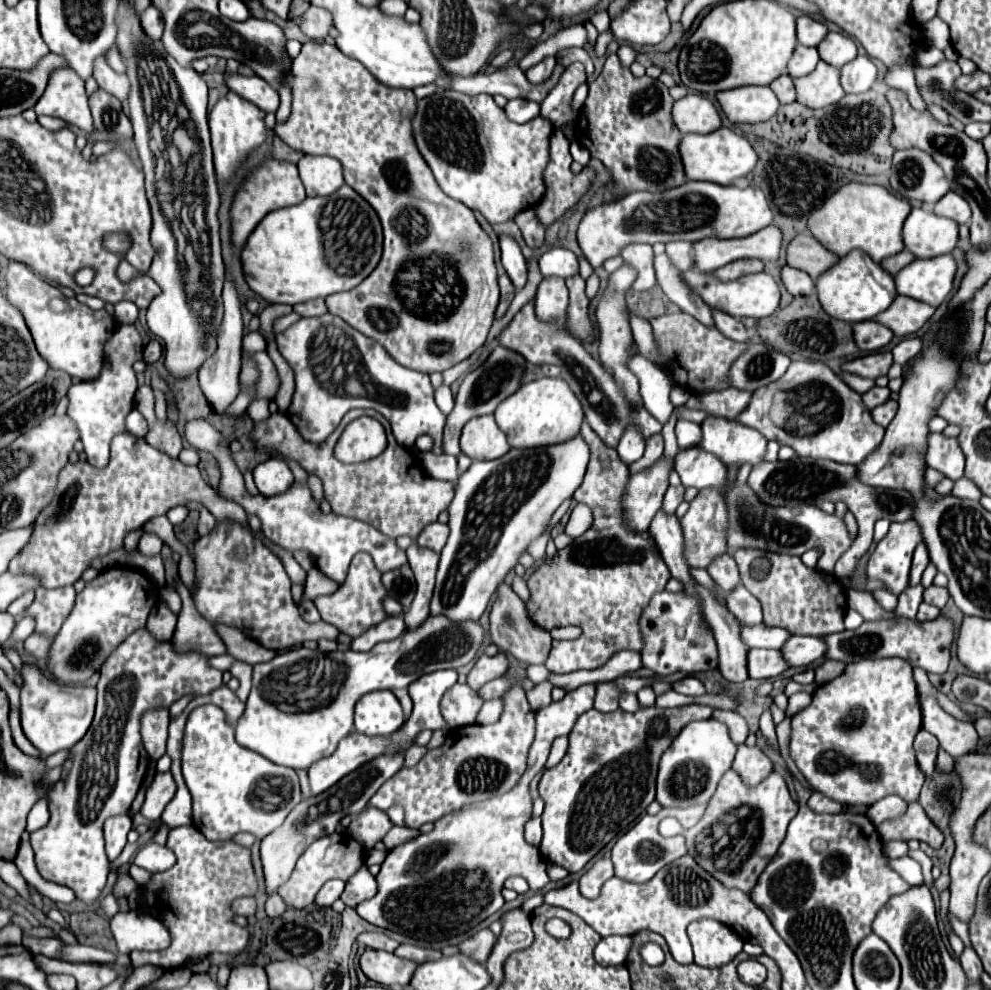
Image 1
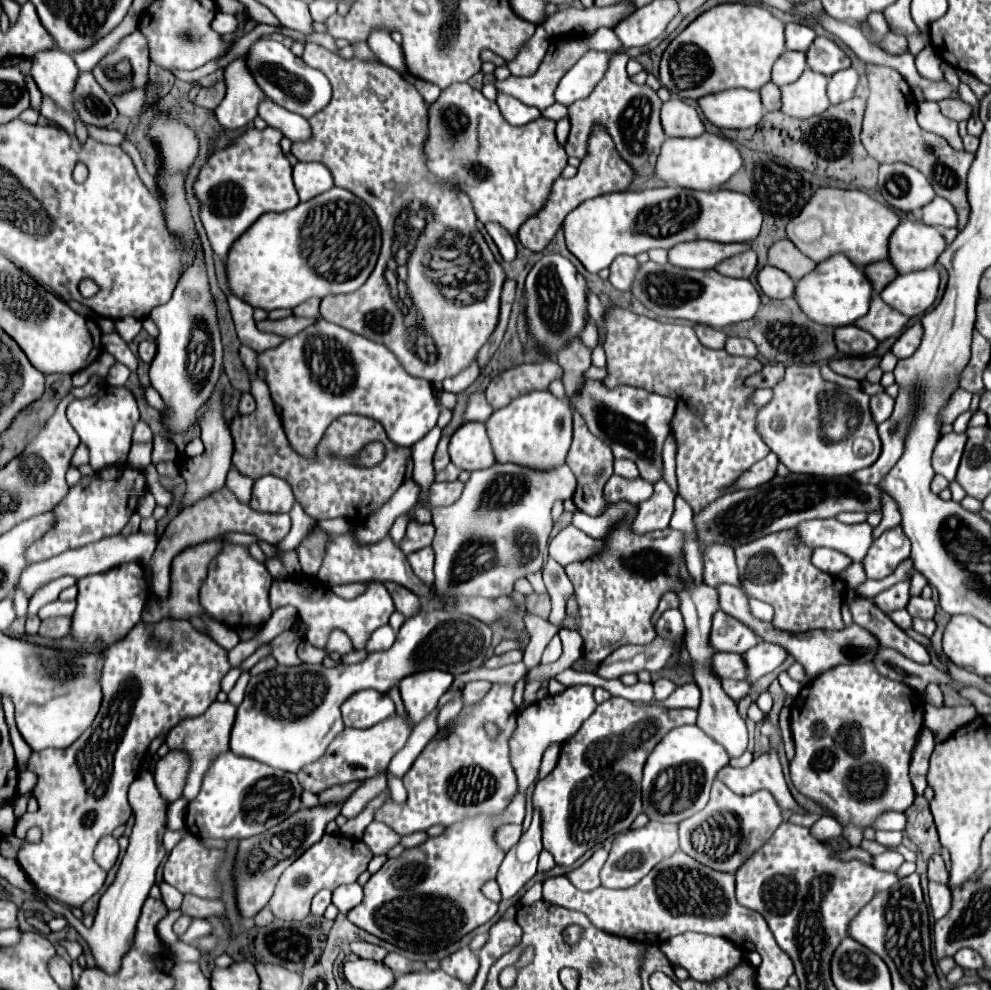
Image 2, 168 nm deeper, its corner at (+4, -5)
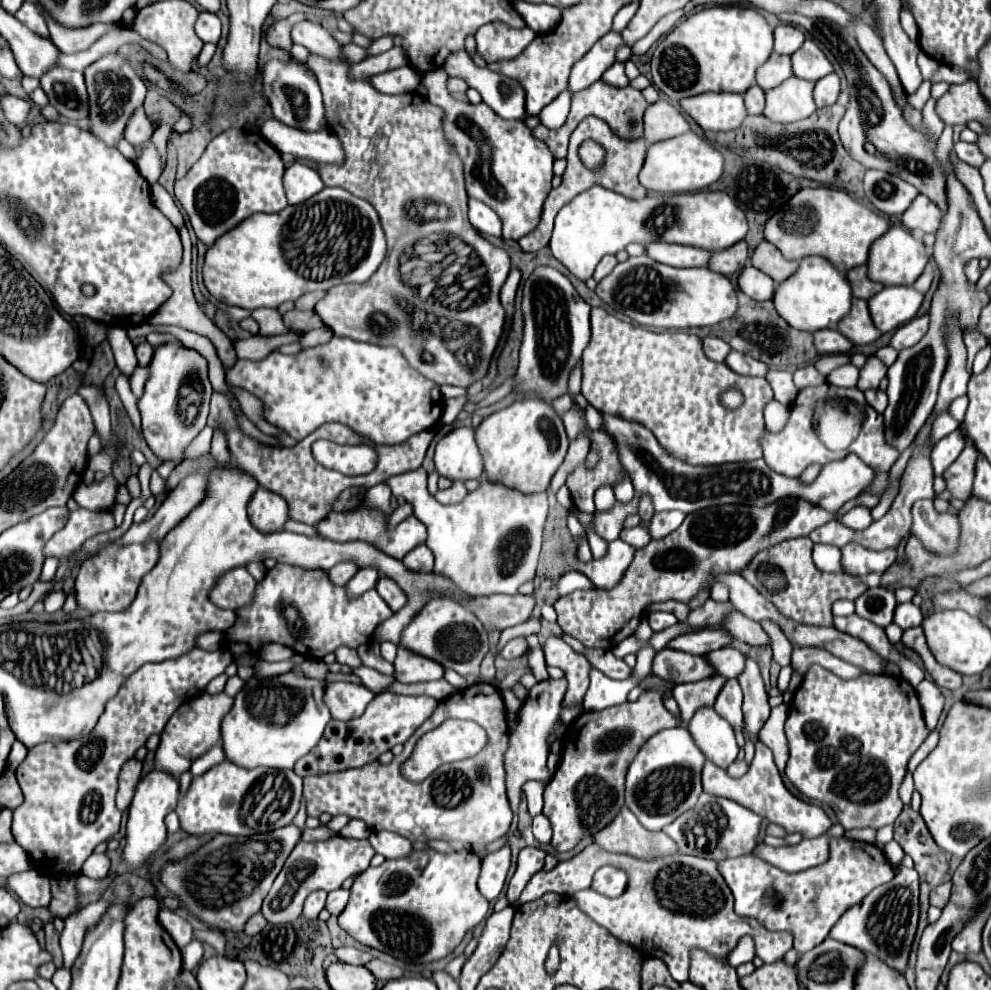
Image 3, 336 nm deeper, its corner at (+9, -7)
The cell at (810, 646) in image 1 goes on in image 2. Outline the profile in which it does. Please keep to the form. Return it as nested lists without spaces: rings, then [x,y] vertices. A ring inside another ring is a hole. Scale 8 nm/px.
[[[756,644],[754,648],[750,648],[750,652],[744,652],[742,658],[746,660],[746,682],[750,686],[754,686],[754,682],[758,682],[760,676],[772,672],[774,668],[778,668],[784,660],[786,660],[788,652],[776,644]]]

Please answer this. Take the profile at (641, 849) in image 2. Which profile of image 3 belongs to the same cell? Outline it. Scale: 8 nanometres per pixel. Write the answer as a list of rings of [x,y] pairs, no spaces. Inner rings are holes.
[[[601,866],[593,876],[593,890],[597,890],[603,896],[615,898],[621,896],[627,888],[627,874],[621,868],[615,866]]]

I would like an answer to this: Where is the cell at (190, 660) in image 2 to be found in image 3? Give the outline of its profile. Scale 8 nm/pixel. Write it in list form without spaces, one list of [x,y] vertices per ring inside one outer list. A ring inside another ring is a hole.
[[[193,648],[175,660],[143,664],[105,704],[105,712],[99,716],[97,726],[89,734],[71,742],[45,742],[29,750],[27,758],[17,768],[17,782],[25,794],[25,802],[13,810],[13,838],[29,854],[39,874],[53,878],[81,874],[83,862],[89,854],[93,854],[95,846],[119,832],[121,810],[115,804],[115,794],[123,764],[131,760],[141,746],[145,746],[149,736],[163,734],[169,718],[175,714],[175,710],[179,710],[179,706],[187,702],[189,694],[203,694],[207,684],[223,674],[231,662],[233,654],[227,648],[219,648],[215,652]]]

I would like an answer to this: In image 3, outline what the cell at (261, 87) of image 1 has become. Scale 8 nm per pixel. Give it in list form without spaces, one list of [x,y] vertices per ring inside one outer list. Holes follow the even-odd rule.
[[[271,118],[261,124],[259,132],[281,154],[289,152],[297,158],[309,158],[323,164],[343,162],[341,142],[329,128],[317,132],[305,132]]]

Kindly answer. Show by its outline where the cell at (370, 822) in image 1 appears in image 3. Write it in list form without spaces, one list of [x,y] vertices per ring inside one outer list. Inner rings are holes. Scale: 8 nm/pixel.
[[[373,830],[367,840],[371,842],[373,850],[385,858],[403,858],[411,852],[411,842],[389,830]]]

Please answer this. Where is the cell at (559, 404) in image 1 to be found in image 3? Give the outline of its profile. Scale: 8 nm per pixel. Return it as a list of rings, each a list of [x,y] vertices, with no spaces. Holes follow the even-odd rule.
[[[541,398],[515,400],[507,408],[493,412],[477,426],[475,438],[485,462],[483,476],[491,482],[505,482],[507,486],[529,494],[549,488],[551,478],[569,450],[569,438],[561,416]]]

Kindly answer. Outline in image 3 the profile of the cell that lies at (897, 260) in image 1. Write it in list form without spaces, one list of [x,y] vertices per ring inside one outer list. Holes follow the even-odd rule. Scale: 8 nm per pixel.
[[[857,266],[857,268],[849,270],[847,278],[849,278],[849,282],[853,282],[853,296],[855,298],[869,300],[871,296],[875,296],[883,288],[881,282],[873,282],[867,276],[867,266]]]

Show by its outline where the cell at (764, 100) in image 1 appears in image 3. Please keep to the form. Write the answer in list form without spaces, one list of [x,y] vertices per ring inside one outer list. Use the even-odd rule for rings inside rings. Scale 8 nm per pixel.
[[[705,92],[681,100],[681,108],[703,128],[713,132],[727,132],[741,126],[747,118],[743,94],[733,92]]]

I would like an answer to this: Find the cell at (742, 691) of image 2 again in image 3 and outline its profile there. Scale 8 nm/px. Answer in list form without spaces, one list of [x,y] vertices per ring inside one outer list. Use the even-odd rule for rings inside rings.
[[[735,680],[725,682],[725,686],[721,688],[721,694],[715,700],[715,710],[733,726],[733,728],[741,728],[743,726],[743,712],[741,712],[741,704],[743,704],[743,693],[739,684]]]

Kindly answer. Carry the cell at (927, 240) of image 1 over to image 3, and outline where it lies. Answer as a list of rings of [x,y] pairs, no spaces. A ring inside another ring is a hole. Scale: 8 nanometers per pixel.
[[[891,226],[887,230],[887,234],[883,234],[877,242],[873,242],[871,246],[871,252],[869,252],[869,278],[873,278],[875,282],[883,282],[885,286],[897,286],[897,284],[913,284],[925,264],[929,260],[929,254],[925,250],[925,244],[923,240],[915,238],[905,226]]]

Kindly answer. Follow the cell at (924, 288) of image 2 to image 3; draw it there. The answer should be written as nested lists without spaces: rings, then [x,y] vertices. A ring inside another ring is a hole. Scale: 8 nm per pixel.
[[[885,286],[869,300],[869,312],[875,326],[889,332],[913,320],[921,308],[923,296],[925,294],[913,286]]]

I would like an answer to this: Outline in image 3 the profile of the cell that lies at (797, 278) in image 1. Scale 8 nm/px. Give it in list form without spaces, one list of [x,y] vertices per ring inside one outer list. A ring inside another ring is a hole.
[[[747,266],[739,276],[739,288],[753,300],[771,300],[775,296],[775,282],[755,266]]]

